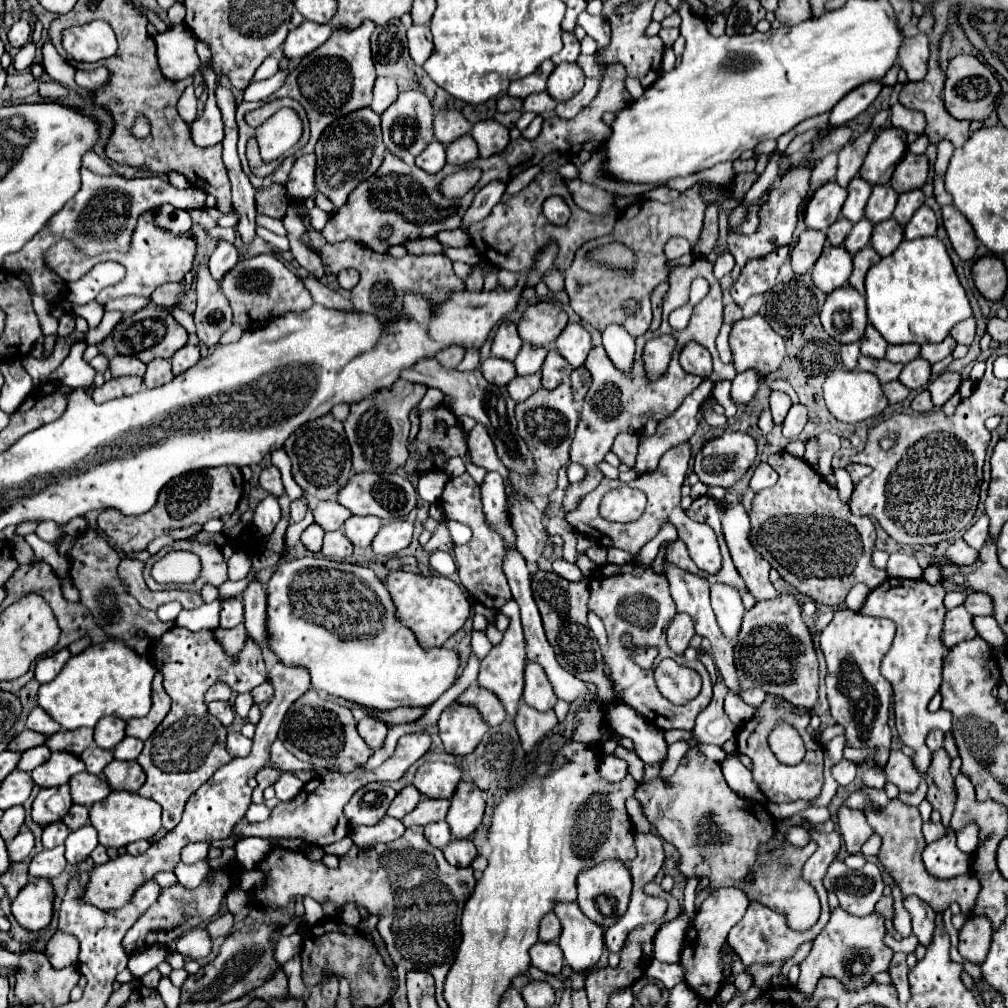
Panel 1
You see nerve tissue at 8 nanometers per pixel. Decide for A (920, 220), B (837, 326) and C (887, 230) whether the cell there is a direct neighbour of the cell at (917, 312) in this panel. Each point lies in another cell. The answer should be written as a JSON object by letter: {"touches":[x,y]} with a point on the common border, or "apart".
{"A":{"touches":[919,237]},"B":{"touches":[866,307]},"C":{"touches":[894,250]}}

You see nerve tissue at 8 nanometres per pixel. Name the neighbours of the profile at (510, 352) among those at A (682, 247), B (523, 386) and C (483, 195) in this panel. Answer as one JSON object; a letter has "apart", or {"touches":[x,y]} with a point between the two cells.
{"A":"apart","B":"apart","C":"apart"}

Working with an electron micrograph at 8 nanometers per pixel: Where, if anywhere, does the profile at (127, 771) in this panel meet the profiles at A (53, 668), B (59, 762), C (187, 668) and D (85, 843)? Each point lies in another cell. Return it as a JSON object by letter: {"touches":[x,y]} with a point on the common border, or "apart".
{"A":"apart","B":"apart","C":{"touches":[144,773]},"D":"apart"}

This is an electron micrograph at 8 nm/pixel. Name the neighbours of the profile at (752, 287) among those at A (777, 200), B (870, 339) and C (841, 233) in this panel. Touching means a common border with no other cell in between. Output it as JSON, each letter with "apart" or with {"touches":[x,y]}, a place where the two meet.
{"A":{"touches":[752,258]},"B":"apart","C":"apart"}

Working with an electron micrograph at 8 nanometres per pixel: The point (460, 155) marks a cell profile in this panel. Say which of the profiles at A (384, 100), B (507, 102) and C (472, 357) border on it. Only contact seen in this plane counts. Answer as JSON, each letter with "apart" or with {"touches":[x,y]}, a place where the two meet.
{"A":"apart","B":"apart","C":"apart"}

